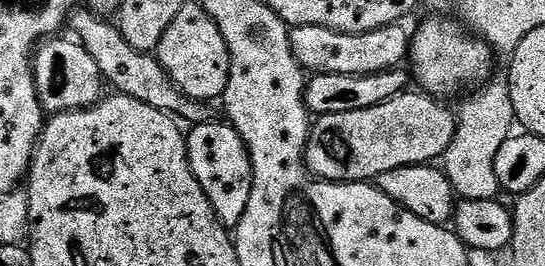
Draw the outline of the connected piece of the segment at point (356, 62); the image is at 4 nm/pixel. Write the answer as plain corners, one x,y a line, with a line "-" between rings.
399,23
363,34
343,34
323,26
299,26
290,31
289,37
291,50
306,73
366,76
401,68
409,60
411,32
405,27
404,23

